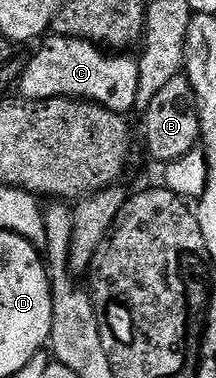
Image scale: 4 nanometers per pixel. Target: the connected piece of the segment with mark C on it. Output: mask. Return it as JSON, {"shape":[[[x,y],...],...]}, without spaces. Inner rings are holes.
{"shape":[[[52,34],[43,45],[28,61],[27,68],[22,68],[17,83],[18,94],[22,98],[87,99],[91,103],[100,103],[110,111],[131,113],[136,110],[138,58],[130,59],[127,53],[108,53],[102,46],[90,43],[88,39],[69,39],[56,34]]]}

